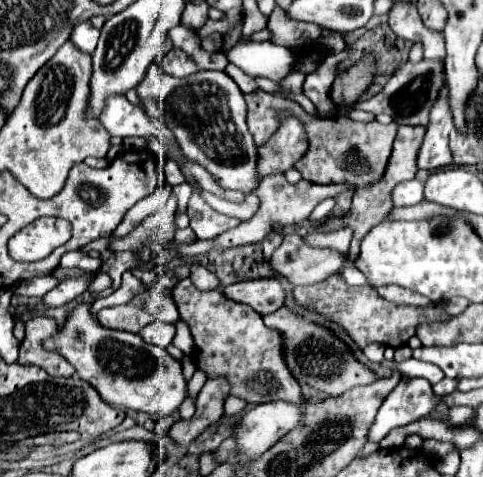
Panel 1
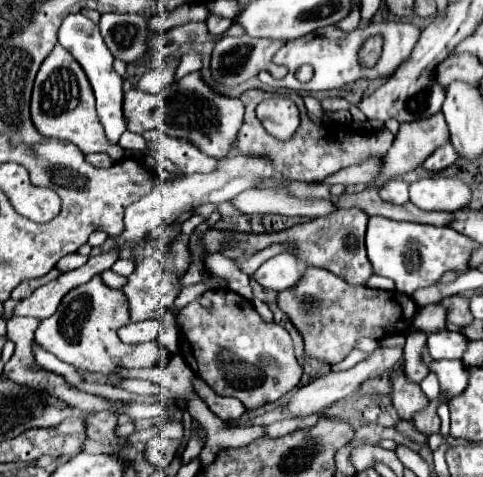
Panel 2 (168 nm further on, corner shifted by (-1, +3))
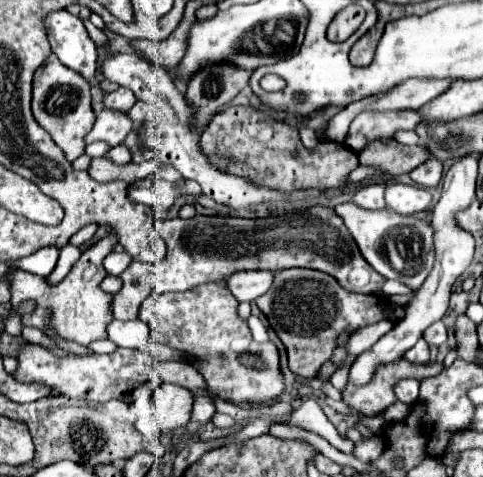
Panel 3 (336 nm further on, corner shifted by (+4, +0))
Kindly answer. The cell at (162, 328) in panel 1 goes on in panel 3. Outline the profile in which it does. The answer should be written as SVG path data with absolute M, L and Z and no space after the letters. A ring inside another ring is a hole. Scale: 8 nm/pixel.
M113 320L107 326L107 334L109 334L109 340L121 348L139 350L149 342L149 326L143 320L129 320L129 322Z

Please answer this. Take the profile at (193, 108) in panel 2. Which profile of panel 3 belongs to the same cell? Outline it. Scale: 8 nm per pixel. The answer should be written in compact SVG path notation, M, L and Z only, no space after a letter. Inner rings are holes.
M111 108L101 110L97 114L97 122L93 130L87 134L85 142L91 144L95 140L105 140L111 146L117 146L125 140L125 136L133 130L133 120L129 120L127 112L113 112Z

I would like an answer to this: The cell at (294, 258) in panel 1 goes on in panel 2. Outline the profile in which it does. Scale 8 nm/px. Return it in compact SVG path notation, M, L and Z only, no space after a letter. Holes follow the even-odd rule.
M278 253L260 265L260 269L252 275L252 279L270 291L282 291L298 283L306 265L300 263L292 253Z

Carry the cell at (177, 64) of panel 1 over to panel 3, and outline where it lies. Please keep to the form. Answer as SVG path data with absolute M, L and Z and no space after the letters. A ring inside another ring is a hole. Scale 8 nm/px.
M123 86L105 96L105 108L113 108L113 110L121 110L121 112L127 112L135 102L137 102L135 94Z

